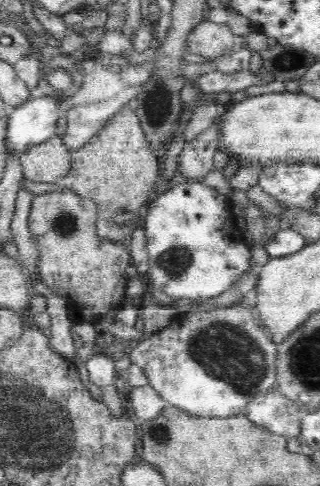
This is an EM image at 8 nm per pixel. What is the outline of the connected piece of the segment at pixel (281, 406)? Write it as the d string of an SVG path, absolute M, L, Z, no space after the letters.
M278 391L257 395L245 407L244 414L252 423L285 438L301 435L302 410Z

